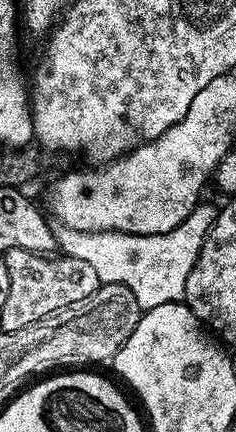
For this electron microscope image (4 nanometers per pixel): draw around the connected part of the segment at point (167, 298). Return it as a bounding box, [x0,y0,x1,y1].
[53,202,216,310]

